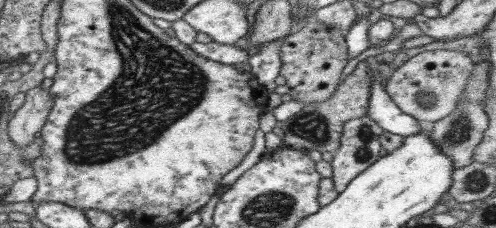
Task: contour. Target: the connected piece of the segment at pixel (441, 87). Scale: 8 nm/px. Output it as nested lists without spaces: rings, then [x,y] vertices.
[[[445,49],[425,51],[395,69],[385,89],[403,113],[412,115],[418,121],[436,122],[455,110],[455,103],[459,103],[474,69],[475,61],[469,53]]]

